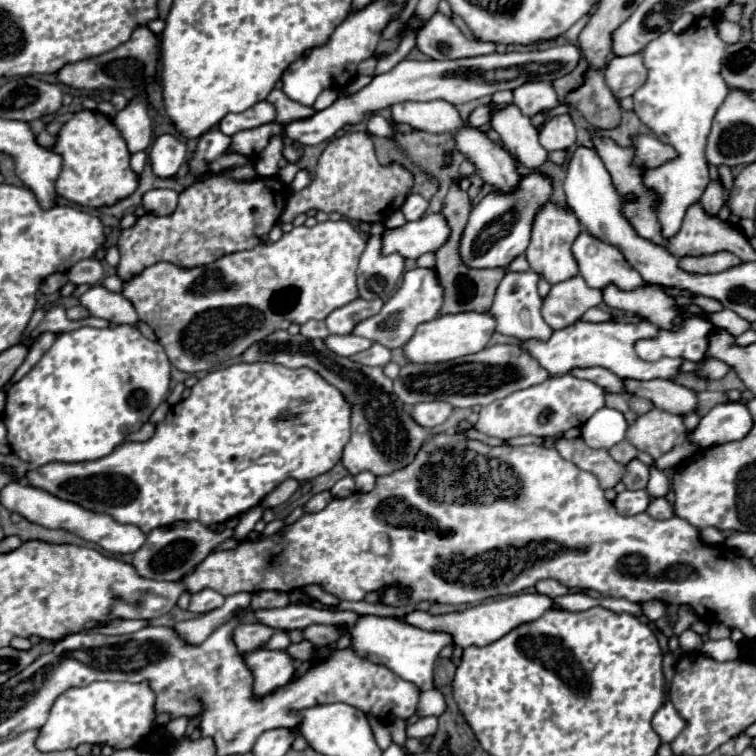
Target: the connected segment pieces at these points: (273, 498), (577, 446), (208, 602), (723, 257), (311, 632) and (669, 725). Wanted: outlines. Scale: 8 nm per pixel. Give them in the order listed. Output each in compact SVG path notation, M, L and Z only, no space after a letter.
M286 480L286 482L282 482L276 490L272 490L272 492L260 502L260 506L262 506L262 508L276 508L276 506L284 504L284 502L296 492L298 486L300 486L300 484L298 484L296 480Z
M564 436L556 438L554 448L560 452L562 458L574 462L580 470L592 472L604 490L614 488L624 476L626 466L612 460L608 450L594 450L586 446L582 438L572 438L572 440L566 440Z
M204 588L204 590L192 594L188 610L194 612L194 614L204 614L204 612L210 612L210 610L220 608L222 604L224 604L224 596L222 594L218 594L212 588Z
M714 252L702 256L680 256L678 264L690 274L716 274L740 264L740 258L732 252Z
M314 624L314 626L308 626L308 628L302 630L304 640L312 642L312 646L314 646L315 649L336 642L340 635L342 635L342 630L338 630L338 628L334 628L334 626L330 628L330 626L324 626L324 624Z
M666 702L654 716L652 720L654 730L658 732L658 736L662 738L662 742L672 742L684 728L684 720L680 718L680 714L676 712L676 708Z

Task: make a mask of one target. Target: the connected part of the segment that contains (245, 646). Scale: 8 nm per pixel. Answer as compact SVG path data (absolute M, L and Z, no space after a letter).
M238 624L234 630L234 644L238 648L238 652L252 652L256 648L260 648L260 644L264 644L270 636L274 634L272 628L262 626L262 624Z

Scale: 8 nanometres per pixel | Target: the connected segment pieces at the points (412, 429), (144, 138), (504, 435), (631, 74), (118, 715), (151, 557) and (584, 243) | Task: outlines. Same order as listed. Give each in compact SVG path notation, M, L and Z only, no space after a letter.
M278 330L252 344L252 348L244 352L242 362L276 362L286 368L312 368L316 374L324 376L328 384L336 386L344 394L352 406L352 438L344 446L340 462L350 476L356 476L356 472L364 470L372 472L374 476L386 476L388 472L396 472L396 468L404 468L404 464L410 464L416 458L416 452L430 434L428 428L420 428L408 410L404 410L404 404L394 394L392 380L384 376L382 368L362 366L350 362L348 358L336 356L326 348L324 340L308 340L300 334L292 336L286 330Z
M138 90L138 94L126 104L124 110L120 110L114 120L116 128L124 136L128 150L140 152L146 150L152 138L152 128L150 128L150 116L148 116L148 96L144 90Z
M570 374L552 376L544 384L514 392L502 400L494 400L480 408L476 430L486 436L508 440L514 436L536 434L536 436L562 436L566 430L584 424L594 412L604 406L604 390L588 380L578 380Z
M640 54L612 58L610 70L606 70L606 84L616 98L632 96L640 86L644 86L646 68Z
M92 682L84 688L70 688L56 698L46 724L36 736L40 752L76 750L80 744L108 744L114 750L138 748L156 730L156 694L148 682Z
M178 522L174 524L174 528L170 530L152 530L144 542L144 546L134 552L134 560L132 566L136 568L136 572L144 578L152 578L152 580L180 580L190 568L194 568L196 564L200 564L210 552L212 548L216 548L222 540L230 538L232 532L224 530L224 532L214 532L198 522Z
M580 232L574 240L572 254L578 262L580 276L590 288L606 288L608 284L614 284L620 290L634 290L648 284L624 256L620 256L618 248L604 244L586 232Z

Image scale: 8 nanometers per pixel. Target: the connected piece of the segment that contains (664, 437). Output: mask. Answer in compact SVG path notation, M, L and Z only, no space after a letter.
M654 408L642 416L638 416L626 432L626 440L634 444L638 450L650 454L652 458L660 458L670 452L676 444L676 438L686 432L680 416Z

